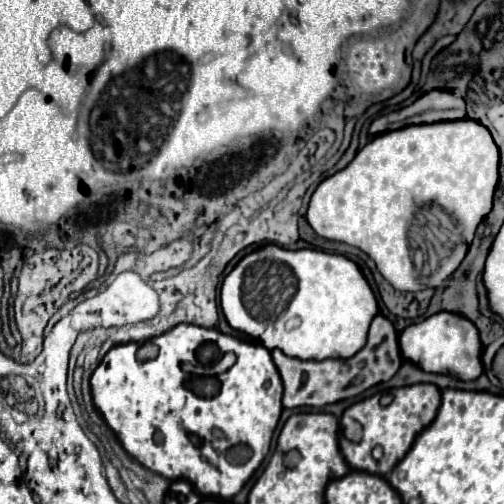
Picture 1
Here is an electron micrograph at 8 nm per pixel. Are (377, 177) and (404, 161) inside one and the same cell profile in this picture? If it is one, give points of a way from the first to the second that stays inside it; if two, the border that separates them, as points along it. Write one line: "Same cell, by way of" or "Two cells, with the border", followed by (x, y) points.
Same cell, by way of (392, 166)

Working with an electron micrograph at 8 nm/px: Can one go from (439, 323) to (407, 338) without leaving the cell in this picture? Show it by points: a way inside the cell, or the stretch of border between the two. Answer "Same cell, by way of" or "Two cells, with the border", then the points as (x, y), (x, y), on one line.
Same cell, by way of (407, 337)

